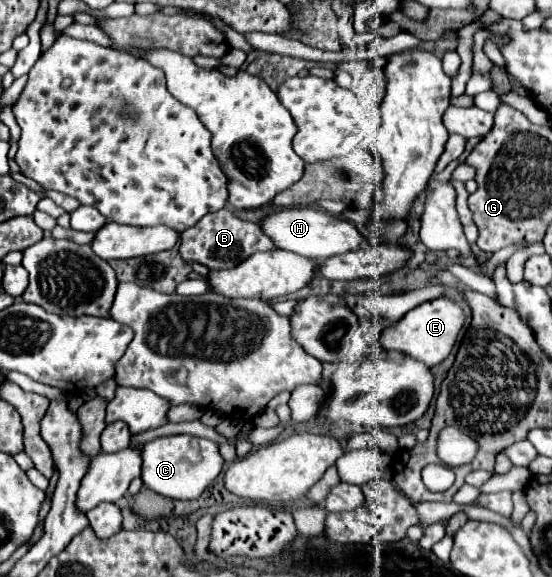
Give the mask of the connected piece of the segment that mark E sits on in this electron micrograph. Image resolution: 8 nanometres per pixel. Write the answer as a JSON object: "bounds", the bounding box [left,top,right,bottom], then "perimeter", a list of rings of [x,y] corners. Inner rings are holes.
{"bounds":[379,297,465,367],"perimeter":[[[439,297],[439,299],[433,299],[433,301],[421,303],[419,307],[411,309],[401,321],[383,329],[379,341],[381,341],[383,349],[403,351],[403,353],[423,361],[425,365],[433,367],[433,365],[439,365],[443,359],[447,359],[447,355],[451,353],[463,325],[465,325],[463,309],[453,299]]]}

